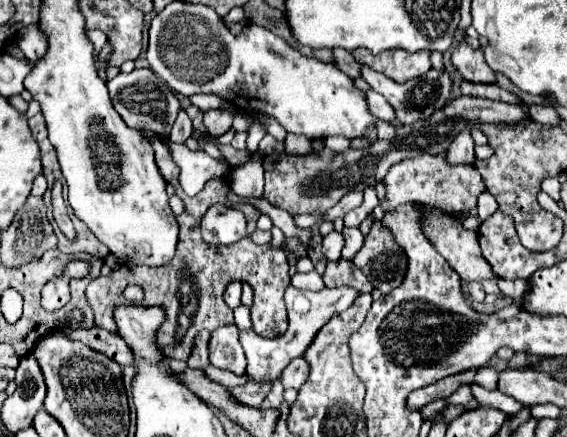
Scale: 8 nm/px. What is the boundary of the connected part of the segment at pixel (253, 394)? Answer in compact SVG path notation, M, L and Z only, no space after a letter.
M246 383L246 385L238 385L238 387L228 387L228 393L242 405L246 407L258 407L264 397L268 395L268 391L272 389L270 383Z

